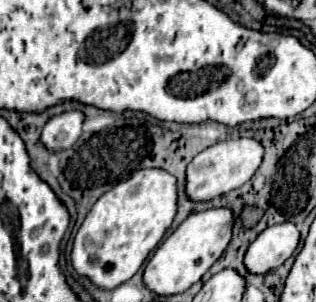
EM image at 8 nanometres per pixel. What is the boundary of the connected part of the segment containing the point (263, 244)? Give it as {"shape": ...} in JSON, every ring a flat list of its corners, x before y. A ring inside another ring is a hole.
{"shape":[[282,222,266,228,248,248,244,264,250,272,264,274,284,264,300,242,300,230,292,222]]}

